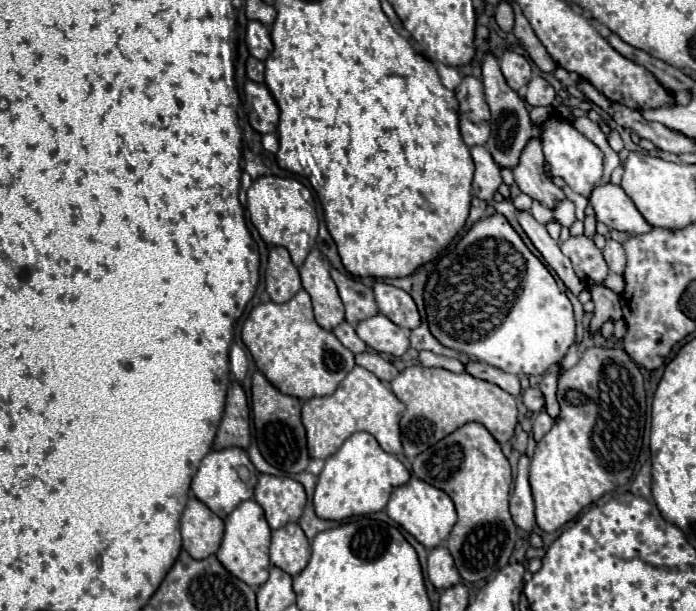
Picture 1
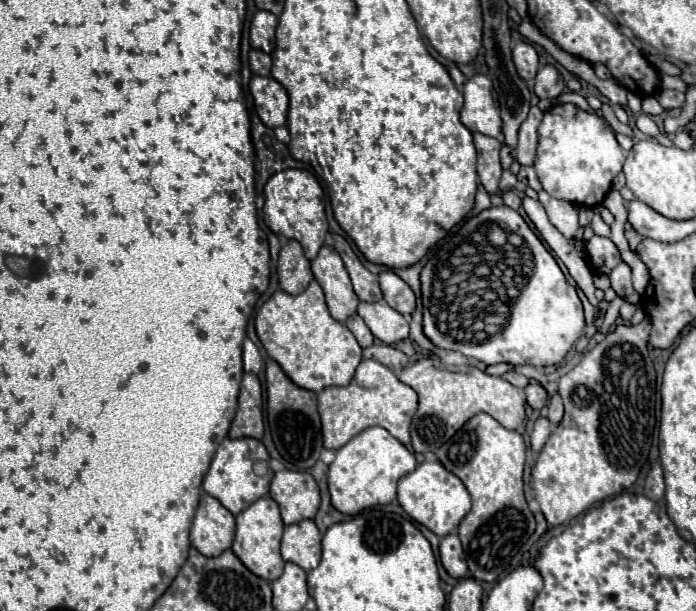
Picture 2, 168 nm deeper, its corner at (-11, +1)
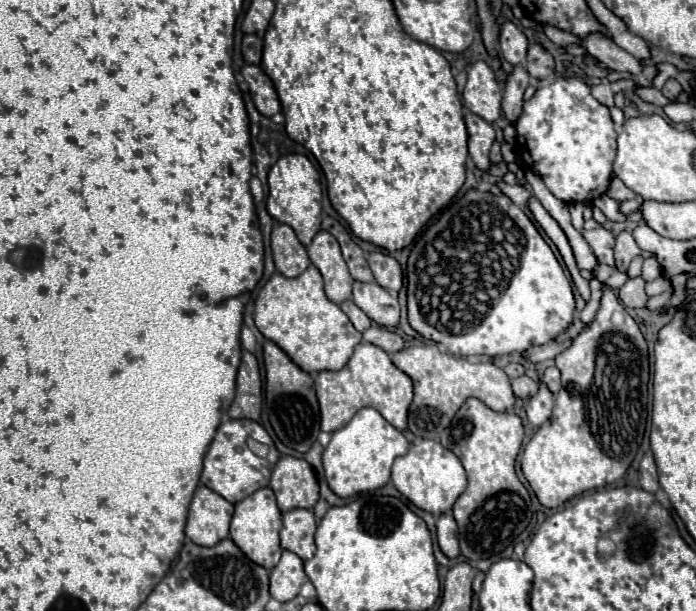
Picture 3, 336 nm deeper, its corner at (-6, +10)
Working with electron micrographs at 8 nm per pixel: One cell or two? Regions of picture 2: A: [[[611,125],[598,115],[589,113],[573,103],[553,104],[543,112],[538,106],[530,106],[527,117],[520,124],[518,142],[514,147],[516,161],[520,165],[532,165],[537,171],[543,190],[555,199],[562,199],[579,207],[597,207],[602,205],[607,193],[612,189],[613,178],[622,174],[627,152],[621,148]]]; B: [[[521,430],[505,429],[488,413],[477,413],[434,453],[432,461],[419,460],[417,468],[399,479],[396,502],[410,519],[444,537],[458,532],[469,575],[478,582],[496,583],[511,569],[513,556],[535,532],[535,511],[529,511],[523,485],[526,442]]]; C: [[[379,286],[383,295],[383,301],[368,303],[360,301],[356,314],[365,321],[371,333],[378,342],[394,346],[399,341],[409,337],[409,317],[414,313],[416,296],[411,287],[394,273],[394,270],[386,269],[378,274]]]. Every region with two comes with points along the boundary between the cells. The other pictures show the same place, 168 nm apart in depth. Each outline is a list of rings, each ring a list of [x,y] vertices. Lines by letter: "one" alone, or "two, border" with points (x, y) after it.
A: two, border (544, 112), (536, 129), (537, 139), (533, 165)
B: two, border (434, 458), (464, 484), (471, 499), (470, 508), (458, 523), (458, 531)
C: two, border (383, 300), (396, 310), (408, 317)

